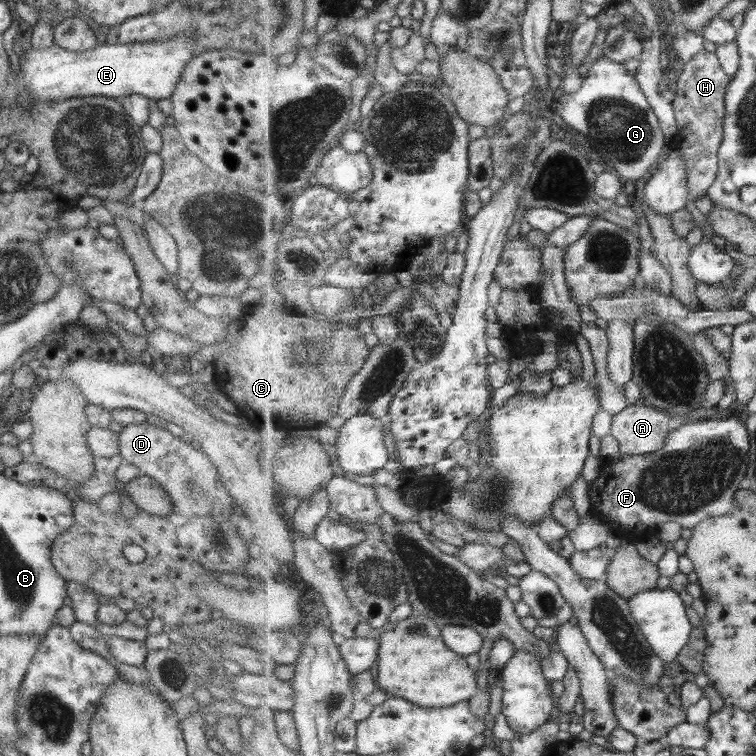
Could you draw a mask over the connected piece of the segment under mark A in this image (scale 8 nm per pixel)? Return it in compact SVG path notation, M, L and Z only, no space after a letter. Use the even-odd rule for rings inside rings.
M642 402L627 405L614 416L610 434L618 441L619 451L644 455L664 447L669 428L669 415Z

